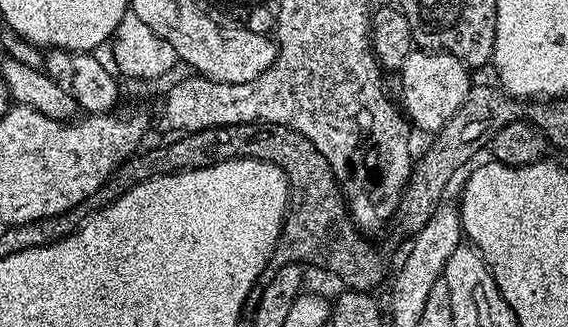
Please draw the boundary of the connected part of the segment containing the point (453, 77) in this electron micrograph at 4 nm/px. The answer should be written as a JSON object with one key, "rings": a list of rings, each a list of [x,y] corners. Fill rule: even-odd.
{"rings":[[[412,50],[403,62],[401,75],[403,75],[403,104],[411,114],[410,121],[431,134],[438,134],[453,118],[473,85],[472,73],[467,65],[453,54],[442,50]]]}

